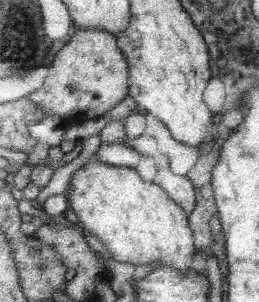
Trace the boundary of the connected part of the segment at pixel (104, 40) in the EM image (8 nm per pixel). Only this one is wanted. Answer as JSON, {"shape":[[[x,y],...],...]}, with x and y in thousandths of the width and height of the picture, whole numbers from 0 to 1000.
{"shape":[[[286,96],[263,136],[247,149],[216,156],[181,225],[185,245],[170,258],[162,288],[104,318],[108,338],[170,361],[178,387],[193,387],[193,381],[232,387],[239,414],[255,421],[390,387],[494,311],[490,212],[448,152],[444,123],[409,99]]]}

